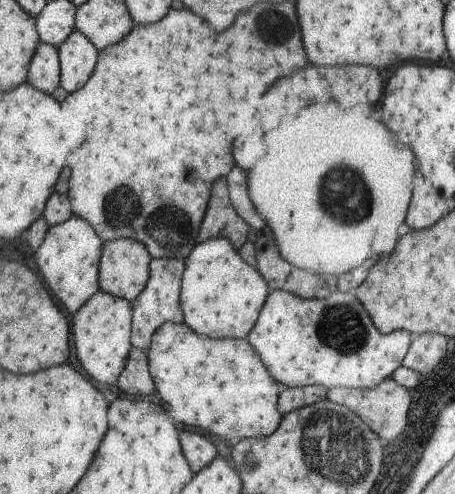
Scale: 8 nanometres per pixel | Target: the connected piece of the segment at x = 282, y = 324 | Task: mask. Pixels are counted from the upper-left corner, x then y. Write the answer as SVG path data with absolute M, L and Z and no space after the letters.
M333 289L326 298L305 299L272 290L246 341L262 357L272 378L287 388L318 385L328 389L374 389L403 365L413 336L404 330L380 333L352 292Z

